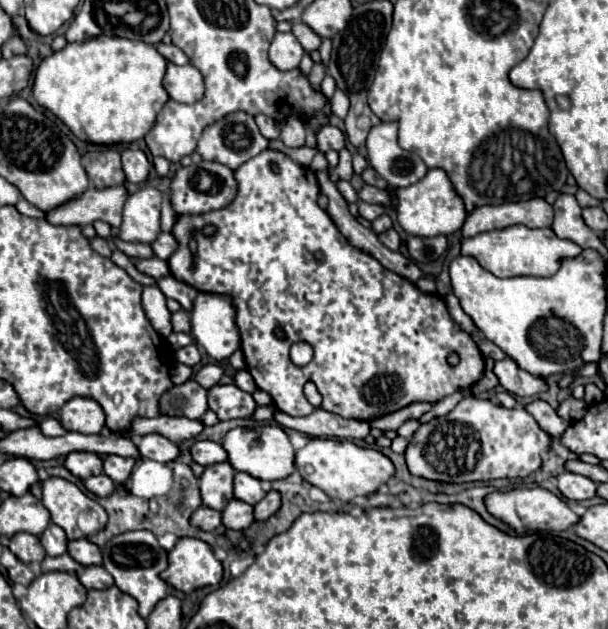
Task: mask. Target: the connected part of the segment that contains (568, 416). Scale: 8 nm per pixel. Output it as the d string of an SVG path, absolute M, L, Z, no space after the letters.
M569 396L569 398L559 406L559 410L557 410L557 414L559 414L563 420L567 420L567 422L577 422L577 420L581 420L581 418L585 416L585 412L587 412L585 400L575 400L573 396Z

